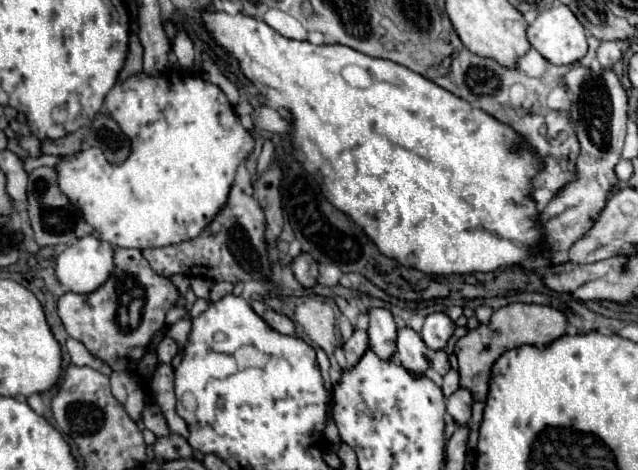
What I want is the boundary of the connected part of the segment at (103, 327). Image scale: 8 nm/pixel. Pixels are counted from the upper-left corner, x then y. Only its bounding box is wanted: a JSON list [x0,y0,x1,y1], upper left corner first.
[58,248,178,370]

